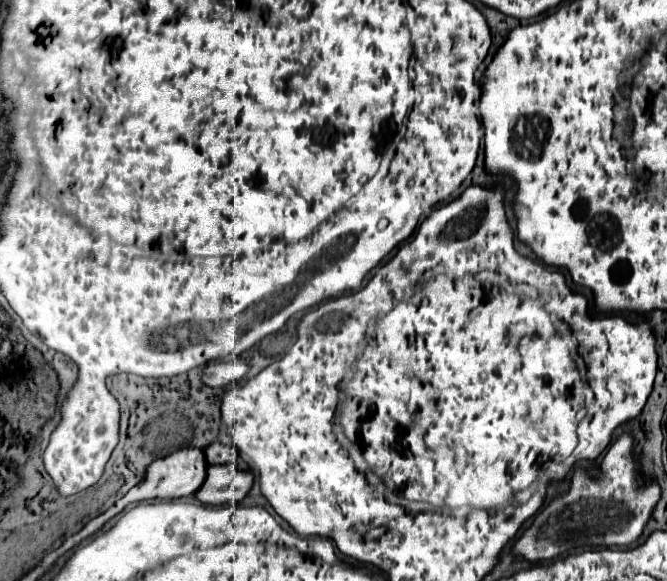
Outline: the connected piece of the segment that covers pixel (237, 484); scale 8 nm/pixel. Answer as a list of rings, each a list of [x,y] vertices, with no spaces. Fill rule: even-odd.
[[[234,463],[226,465],[208,465],[206,481],[200,485],[194,497],[206,505],[224,505],[224,503],[238,503],[246,497],[254,481],[250,471],[236,469]]]

